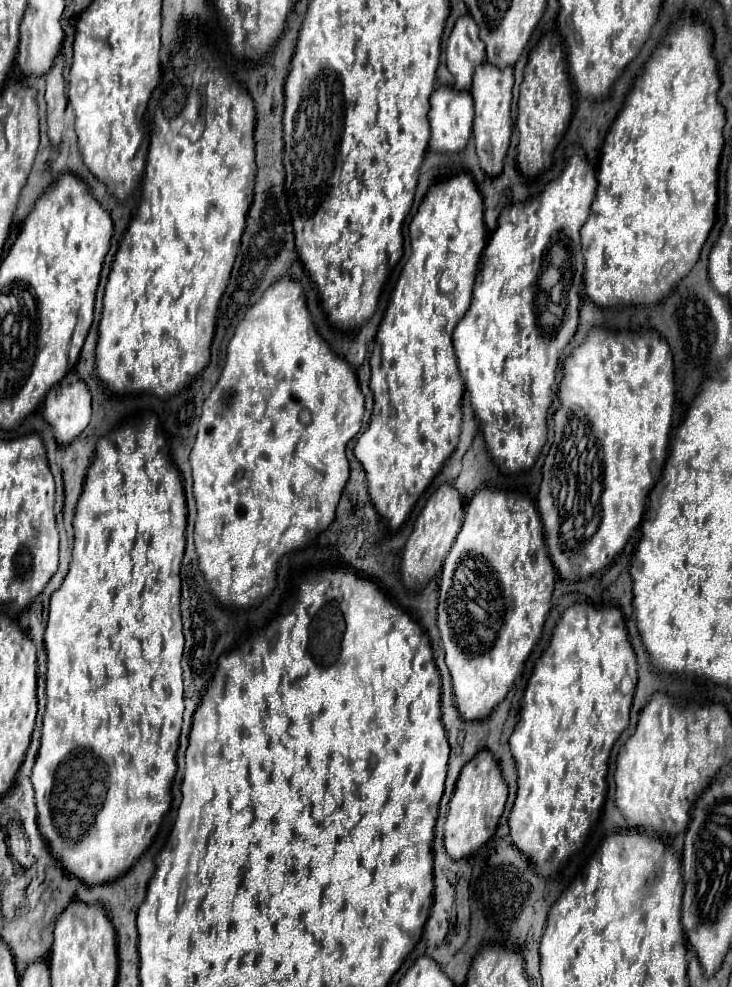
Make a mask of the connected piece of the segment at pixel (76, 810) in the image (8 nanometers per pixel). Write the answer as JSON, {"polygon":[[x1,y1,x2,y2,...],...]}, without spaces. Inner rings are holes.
{"polygon":[[148,417,132,425,124,425,110,433,106,441,98,441,96,457,88,469,82,497,76,505,74,517,74,549,72,563,60,589,52,593,48,629,44,635,48,653,48,673,46,673,46,713,42,727,42,745,34,763,32,783,36,791,38,809,38,829,48,841,52,855,62,863,62,867,78,877,86,887,100,883,110,883,126,869,130,869,138,857,148,849,154,835,158,833,160,821,170,807,172,779,176,773,176,751,183,723,184,683,182,683,182,655,184,652,183,625,180,621,180,569,184,555,184,531,186,531,186,499,178,469,172,465,168,455,166,439,158,431,156,419]]}

